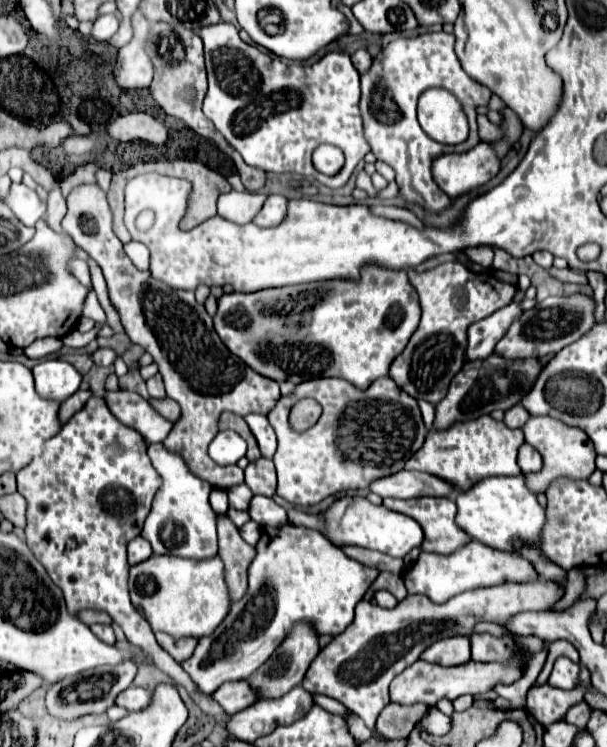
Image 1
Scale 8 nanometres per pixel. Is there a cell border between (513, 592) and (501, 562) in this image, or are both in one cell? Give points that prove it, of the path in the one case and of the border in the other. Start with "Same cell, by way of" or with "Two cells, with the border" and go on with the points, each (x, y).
Two cells, with the border (430, 599), (433, 603), (441, 604), (465, 591), (502, 585), (508, 582), (528, 583), (538, 581), (539, 579)

